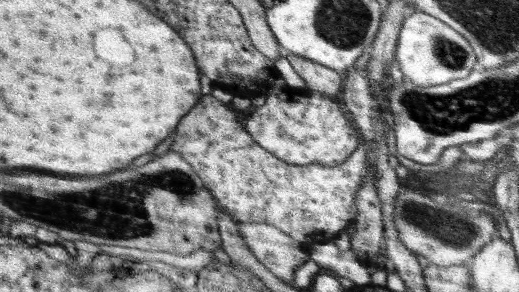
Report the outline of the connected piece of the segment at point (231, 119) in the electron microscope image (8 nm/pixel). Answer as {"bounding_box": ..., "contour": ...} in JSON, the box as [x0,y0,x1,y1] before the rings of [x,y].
{"bounding_box":[170,94,370,245],"contour":[[[212,94],[202,96],[201,103],[184,118],[186,120],[182,120],[177,126],[170,152],[178,152],[189,161],[193,171],[201,177],[217,204],[234,221],[274,225],[291,239],[313,245],[334,241],[336,234],[357,218],[357,194],[370,171],[366,146],[360,144],[342,164],[336,166],[318,163],[293,165],[268,153],[254,142],[239,123],[236,112],[227,108],[226,104],[214,98]]]}

